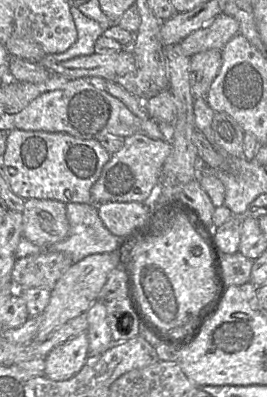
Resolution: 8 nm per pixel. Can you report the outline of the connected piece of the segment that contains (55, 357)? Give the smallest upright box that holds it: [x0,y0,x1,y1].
[44,332,89,381]

